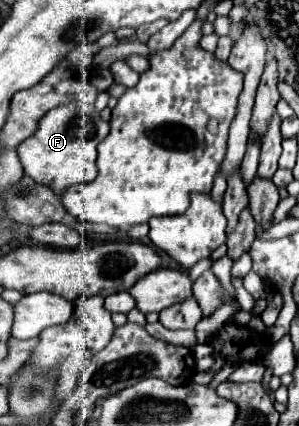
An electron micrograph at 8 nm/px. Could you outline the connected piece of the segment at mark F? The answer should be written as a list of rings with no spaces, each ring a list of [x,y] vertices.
[[[71,101],[69,105],[59,105],[47,111],[37,123],[37,131],[21,141],[17,147],[19,161],[25,173],[41,185],[49,185],[53,191],[61,193],[67,187],[97,177],[97,145],[109,133],[109,123],[101,119],[101,113],[95,105],[81,105]]]

